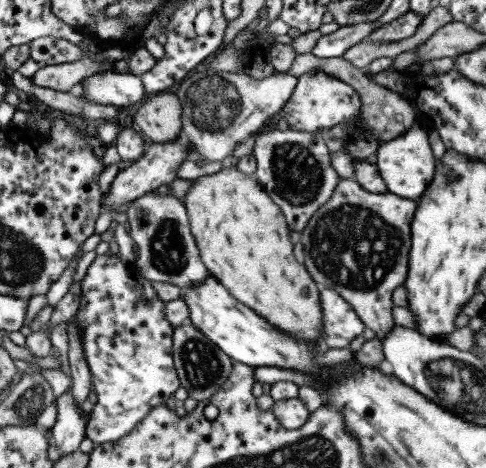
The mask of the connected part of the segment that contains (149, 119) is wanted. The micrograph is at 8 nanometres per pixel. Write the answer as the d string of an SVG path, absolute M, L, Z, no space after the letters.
M173 91L150 96L133 119L134 127L154 143L166 144L181 138L182 104Z

